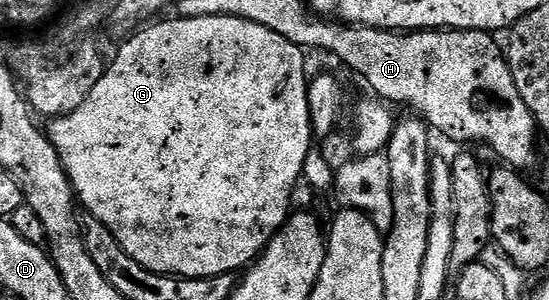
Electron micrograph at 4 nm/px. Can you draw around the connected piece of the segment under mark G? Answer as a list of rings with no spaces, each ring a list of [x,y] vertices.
[[[235,16],[177,19],[166,20],[163,24],[151,23],[129,37],[114,61],[111,64],[109,61],[100,82],[83,102],[81,109],[68,116],[51,119],[48,135],[81,207],[86,207],[94,215],[91,217],[113,234],[133,260],[140,262],[140,266],[144,266],[149,272],[156,272],[160,276],[207,280],[212,276],[241,273],[257,261],[270,245],[270,241],[281,232],[282,225],[291,215],[290,199],[294,196],[294,187],[303,179],[306,159],[312,153],[310,138],[315,133],[310,121],[309,83],[306,60],[302,57],[305,56],[303,49],[289,44],[282,36],[256,22],[241,20]]]

